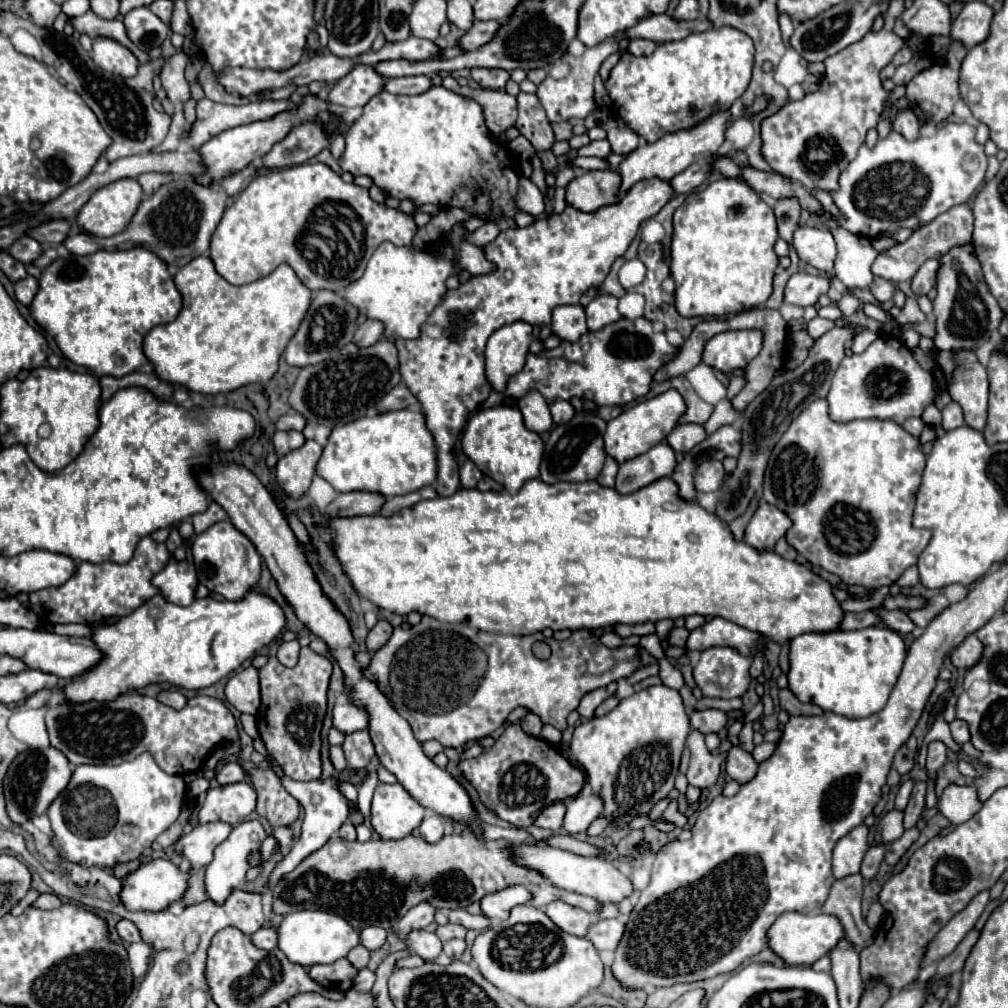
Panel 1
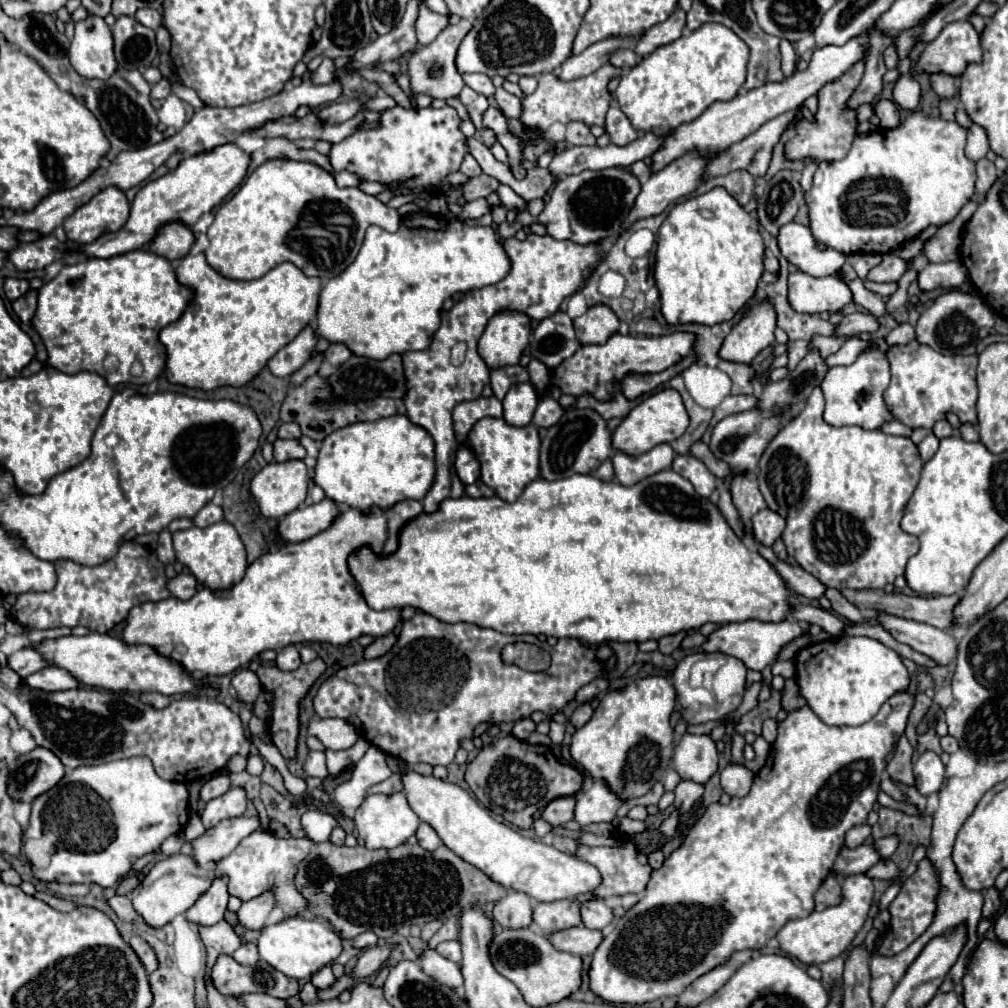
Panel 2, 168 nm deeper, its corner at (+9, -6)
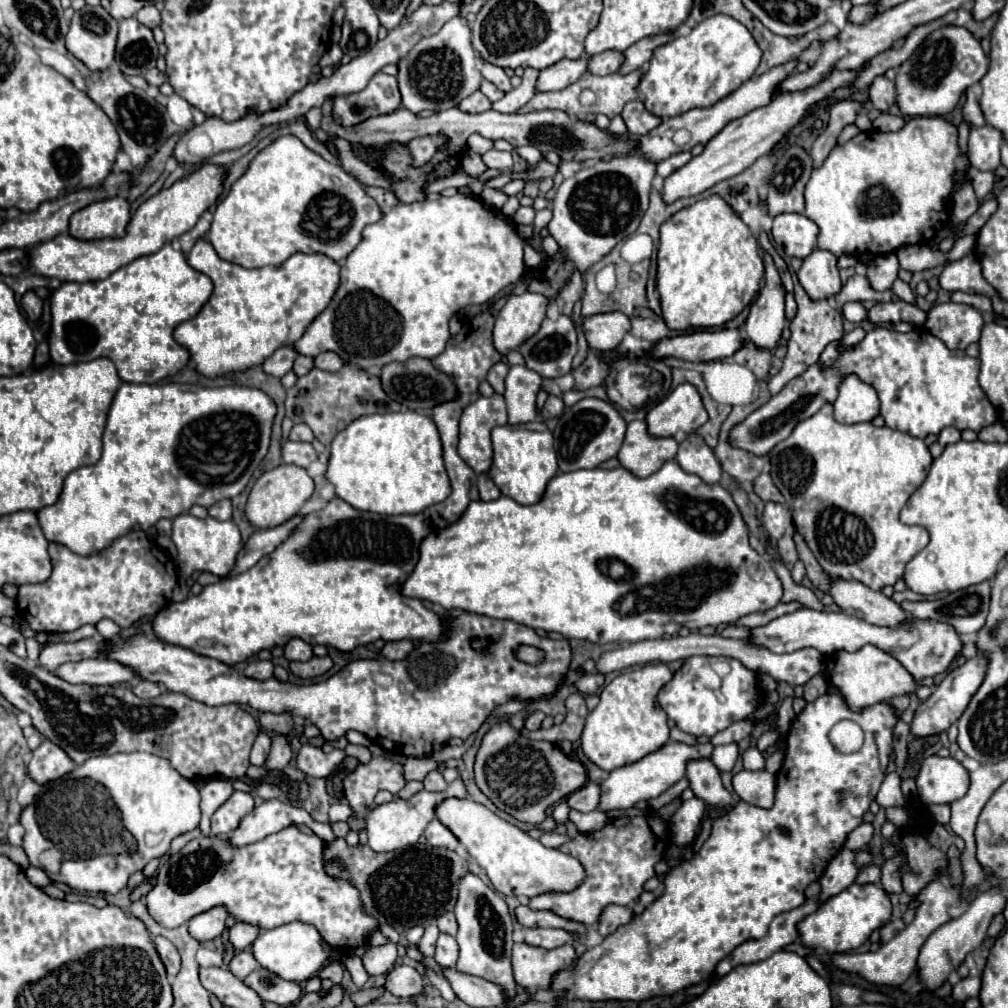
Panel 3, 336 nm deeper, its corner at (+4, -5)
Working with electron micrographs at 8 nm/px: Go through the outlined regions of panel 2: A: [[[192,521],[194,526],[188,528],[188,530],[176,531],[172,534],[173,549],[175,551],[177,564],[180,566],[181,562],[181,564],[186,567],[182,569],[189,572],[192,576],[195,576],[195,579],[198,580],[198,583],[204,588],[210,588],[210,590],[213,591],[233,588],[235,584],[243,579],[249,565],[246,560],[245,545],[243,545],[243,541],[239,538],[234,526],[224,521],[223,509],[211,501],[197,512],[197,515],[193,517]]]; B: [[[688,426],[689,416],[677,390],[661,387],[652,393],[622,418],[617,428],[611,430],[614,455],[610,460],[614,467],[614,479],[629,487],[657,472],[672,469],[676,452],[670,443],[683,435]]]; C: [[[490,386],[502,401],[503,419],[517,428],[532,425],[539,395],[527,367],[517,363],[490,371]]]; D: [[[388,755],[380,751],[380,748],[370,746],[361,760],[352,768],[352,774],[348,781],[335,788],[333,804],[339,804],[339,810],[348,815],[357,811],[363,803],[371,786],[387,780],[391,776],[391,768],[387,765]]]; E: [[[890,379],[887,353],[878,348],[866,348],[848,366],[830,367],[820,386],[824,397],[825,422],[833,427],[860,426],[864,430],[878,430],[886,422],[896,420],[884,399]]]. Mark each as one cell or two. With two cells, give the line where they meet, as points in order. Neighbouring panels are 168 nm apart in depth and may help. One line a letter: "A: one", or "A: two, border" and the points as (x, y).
A: two, border (223, 521), (219, 520), (205, 527), (194, 526)
B: two, border (669, 443), (659, 443), (638, 455), (628, 455), (622, 451), (614, 451)
C: two, border (531, 383), (515, 383), (506, 392), (502, 400)
D: one
E: one

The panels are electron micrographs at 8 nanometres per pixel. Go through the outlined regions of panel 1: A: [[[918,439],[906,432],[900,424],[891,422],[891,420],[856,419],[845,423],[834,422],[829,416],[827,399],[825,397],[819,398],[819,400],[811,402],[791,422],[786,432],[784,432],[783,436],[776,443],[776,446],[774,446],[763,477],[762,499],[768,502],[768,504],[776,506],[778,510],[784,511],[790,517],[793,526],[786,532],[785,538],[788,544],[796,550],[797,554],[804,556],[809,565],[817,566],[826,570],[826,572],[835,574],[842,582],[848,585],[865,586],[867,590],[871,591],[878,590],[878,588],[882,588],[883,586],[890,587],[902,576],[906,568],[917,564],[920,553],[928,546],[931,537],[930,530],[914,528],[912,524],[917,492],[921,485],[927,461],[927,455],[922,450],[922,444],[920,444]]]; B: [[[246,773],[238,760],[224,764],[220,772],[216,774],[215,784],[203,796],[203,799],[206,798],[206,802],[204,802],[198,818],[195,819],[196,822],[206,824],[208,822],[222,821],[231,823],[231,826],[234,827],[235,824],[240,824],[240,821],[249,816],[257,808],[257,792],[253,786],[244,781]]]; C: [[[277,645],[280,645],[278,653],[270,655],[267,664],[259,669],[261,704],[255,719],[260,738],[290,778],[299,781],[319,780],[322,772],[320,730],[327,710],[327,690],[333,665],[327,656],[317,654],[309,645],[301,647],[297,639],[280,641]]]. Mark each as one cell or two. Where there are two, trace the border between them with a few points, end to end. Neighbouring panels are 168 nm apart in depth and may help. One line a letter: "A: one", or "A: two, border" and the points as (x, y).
A: one
B: two, border (243, 781), (236, 781), (225, 785), (215, 784)
C: two, border (301, 647), (298, 660), (292, 666), (283, 665), (272, 655)

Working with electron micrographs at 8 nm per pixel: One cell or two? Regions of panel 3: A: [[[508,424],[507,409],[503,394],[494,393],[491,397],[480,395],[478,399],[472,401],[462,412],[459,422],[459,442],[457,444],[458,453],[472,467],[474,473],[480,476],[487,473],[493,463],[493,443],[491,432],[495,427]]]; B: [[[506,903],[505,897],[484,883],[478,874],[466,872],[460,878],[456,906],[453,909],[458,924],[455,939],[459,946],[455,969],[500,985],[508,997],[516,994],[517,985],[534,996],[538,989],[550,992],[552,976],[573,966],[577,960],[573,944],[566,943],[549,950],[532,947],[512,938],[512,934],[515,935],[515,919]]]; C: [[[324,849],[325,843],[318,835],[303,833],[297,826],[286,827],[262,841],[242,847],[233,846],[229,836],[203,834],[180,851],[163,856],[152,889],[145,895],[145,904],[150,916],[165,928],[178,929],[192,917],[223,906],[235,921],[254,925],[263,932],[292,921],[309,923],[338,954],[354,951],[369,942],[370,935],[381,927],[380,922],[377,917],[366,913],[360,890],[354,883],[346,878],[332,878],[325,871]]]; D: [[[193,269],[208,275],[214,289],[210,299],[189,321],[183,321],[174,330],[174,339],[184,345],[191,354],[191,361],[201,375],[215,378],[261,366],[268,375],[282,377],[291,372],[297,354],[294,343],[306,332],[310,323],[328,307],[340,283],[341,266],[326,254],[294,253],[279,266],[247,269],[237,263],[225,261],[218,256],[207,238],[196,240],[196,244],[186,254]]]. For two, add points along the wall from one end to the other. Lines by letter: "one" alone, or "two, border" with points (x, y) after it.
A: one
B: two, border (516, 940), (511, 949), (510, 959), (513, 979), (517, 984)
C: one
D: two, border (292, 346), (280, 346), (261, 365)

